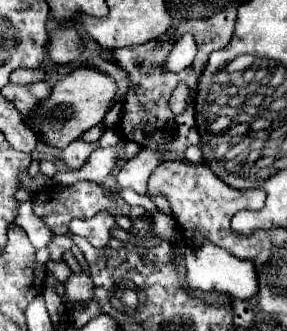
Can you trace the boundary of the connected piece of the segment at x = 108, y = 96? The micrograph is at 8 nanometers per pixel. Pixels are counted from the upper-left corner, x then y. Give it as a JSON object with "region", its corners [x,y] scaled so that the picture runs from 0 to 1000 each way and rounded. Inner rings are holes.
{"region":[[[286,199],[286,205],[258,211],[251,224],[237,224],[223,242],[209,242],[181,266],[181,290],[160,308],[146,308],[139,326],[118,332],[118,363],[98,375],[132,405],[146,405],[146,417],[167,435],[181,435],[195,447],[223,447],[244,429],[272,423],[300,393],[314,393],[321,381],[334,381],[362,363],[362,350],[390,326],[404,272],[411,266],[404,266],[397,236],[341,218],[321,199]]]}

